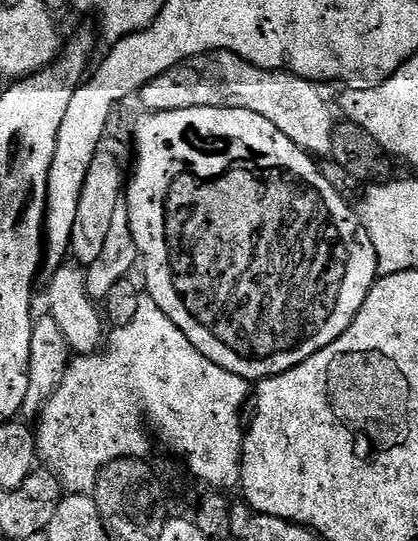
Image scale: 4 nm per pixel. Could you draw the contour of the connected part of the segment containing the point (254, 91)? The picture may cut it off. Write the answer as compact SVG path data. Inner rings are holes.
M213 50L211 54L201 54L195 58L189 58L187 62L176 64L176 68L168 68L156 80L142 89L143 111L159 114L160 112L176 112L184 108L236 108L244 112L256 112L256 116L264 116L264 120L272 120L292 144L296 144L300 149L305 150L311 156L333 155L332 136L336 125L336 114L330 111L330 106L326 103L326 98L321 94L319 87L310 82L307 78L301 78L295 74L286 74L282 70L261 70L248 60L236 56L227 50Z

